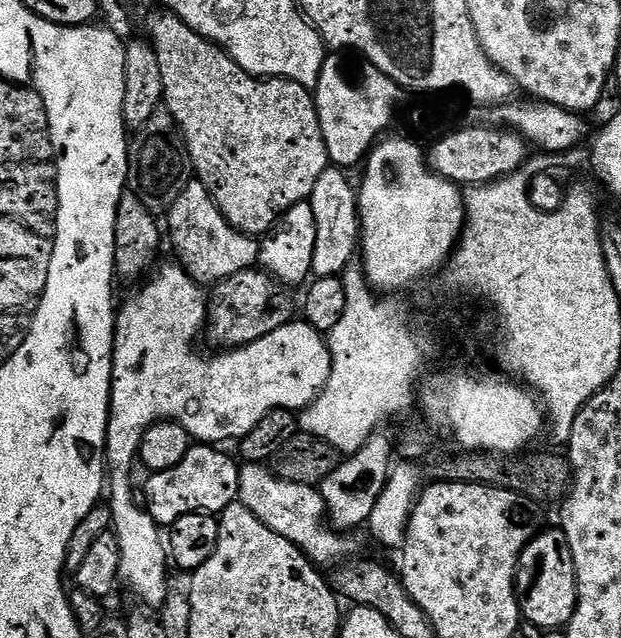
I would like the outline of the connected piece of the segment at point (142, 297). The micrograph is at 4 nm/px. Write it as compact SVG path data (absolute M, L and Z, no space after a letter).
M161 264L147 278L149 281L124 306L119 306L116 339L112 343L112 406L108 408L108 434L104 444L104 460L110 474L106 504L112 511L111 532L116 534L120 548L120 581L123 588L125 585L144 605L160 605L167 599L170 558L161 526L147 509L139 509L130 491L128 472L132 464L137 464L142 435L156 421L179 421L188 436L197 442L235 442L258 427L272 409L303 411L326 387L332 370L332 356L325 334L310 327L303 319L293 319L289 325L278 327L278 331L270 331L270 335L249 345L217 352L217 357L204 358L195 353L192 340L199 333L201 336L208 320L206 293L181 265L171 264Z

